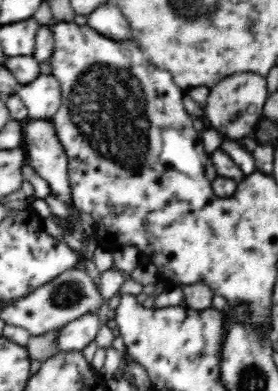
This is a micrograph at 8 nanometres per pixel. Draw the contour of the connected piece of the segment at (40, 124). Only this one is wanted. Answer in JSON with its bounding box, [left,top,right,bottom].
[22,119,73,213]

